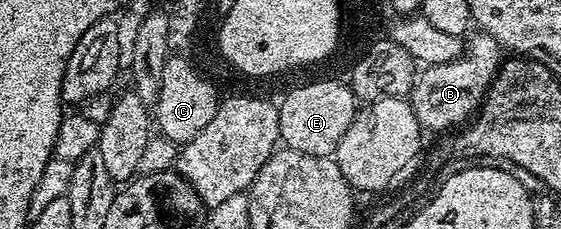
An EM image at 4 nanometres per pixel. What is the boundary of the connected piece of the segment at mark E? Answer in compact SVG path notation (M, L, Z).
M344 80L341 81L313 81L310 85L301 85L291 90L279 101L277 114L280 140L288 148L316 157L336 154L337 144L343 139L347 127L351 127L353 116L359 108L359 101L350 86Z

